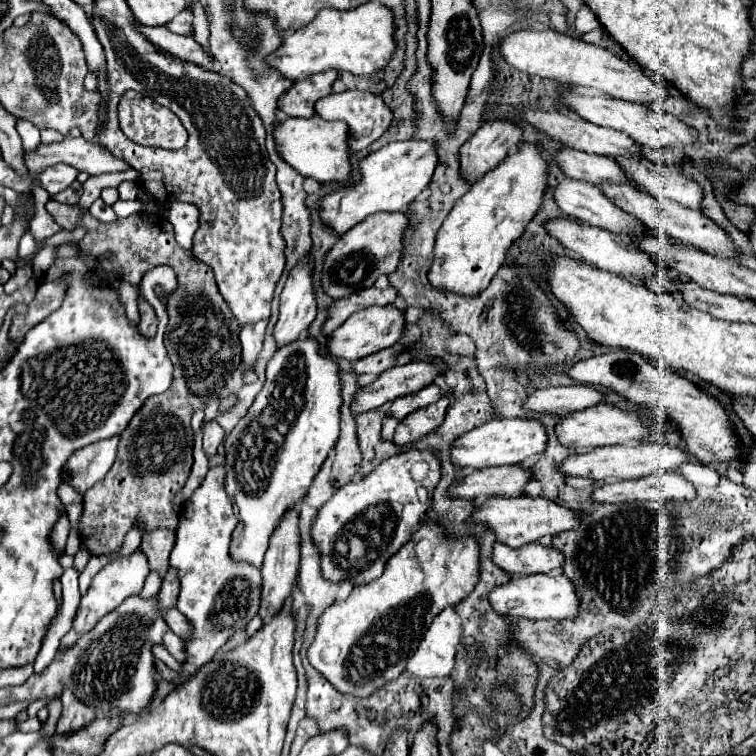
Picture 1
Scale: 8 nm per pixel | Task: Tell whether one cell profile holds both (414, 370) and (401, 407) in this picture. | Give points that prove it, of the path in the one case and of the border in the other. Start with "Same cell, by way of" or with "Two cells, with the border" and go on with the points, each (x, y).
Two cells, with the border (385, 408), (395, 399), (416, 393), (427, 385), (434, 383)

